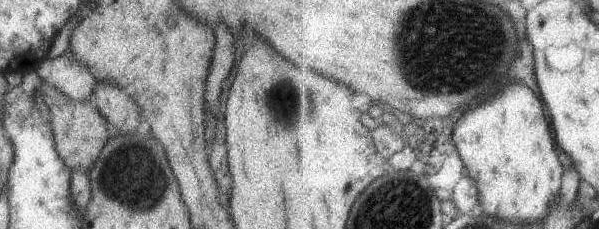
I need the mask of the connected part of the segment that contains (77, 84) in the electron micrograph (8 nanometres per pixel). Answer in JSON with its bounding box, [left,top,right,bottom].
[35,51,97,102]

